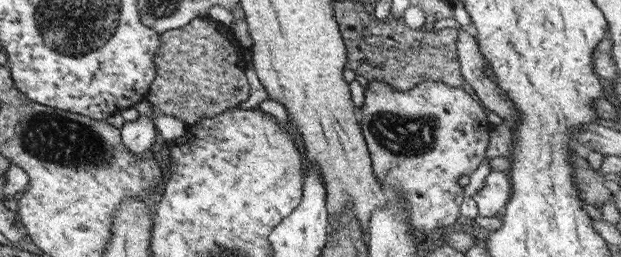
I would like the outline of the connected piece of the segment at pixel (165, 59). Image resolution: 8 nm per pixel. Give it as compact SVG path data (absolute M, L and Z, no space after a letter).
M205 17L165 31L160 34L160 46L154 54L157 77L152 80L145 101L158 113L172 115L188 124L236 108L248 99L250 90L242 51L229 28Z

